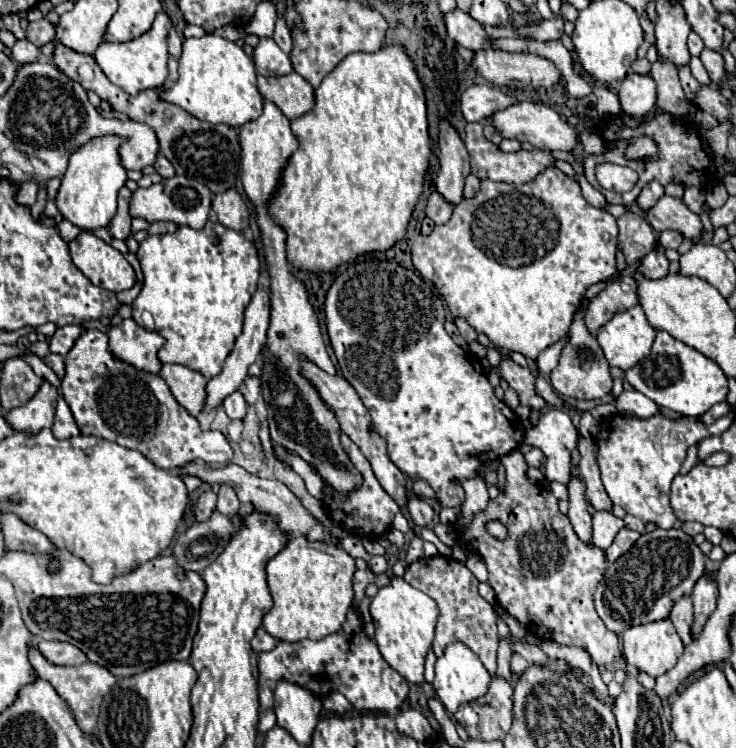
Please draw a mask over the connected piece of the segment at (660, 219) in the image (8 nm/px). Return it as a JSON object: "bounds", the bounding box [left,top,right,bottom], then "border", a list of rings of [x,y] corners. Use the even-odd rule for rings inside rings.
{"bounds":[645,196,701,238],"border":[[[663,196],[657,200],[653,208],[645,212],[647,222],[657,230],[663,232],[667,228],[675,228],[683,232],[685,238],[699,238],[701,236],[701,220],[697,214],[693,214],[681,198],[675,196]]]}

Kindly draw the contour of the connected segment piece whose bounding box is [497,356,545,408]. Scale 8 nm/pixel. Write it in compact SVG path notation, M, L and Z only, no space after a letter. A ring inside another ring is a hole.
M501 356L497 372L501 378L505 378L509 382L511 388L517 390L521 404L525 404L529 408L543 408L545 406L545 400L533 392L535 378L529 368L521 368L509 356Z

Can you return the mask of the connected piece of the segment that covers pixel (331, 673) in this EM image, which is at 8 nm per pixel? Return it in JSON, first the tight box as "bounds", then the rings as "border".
{"bounds":[258,570,409,732],"border":[[[357,570],[353,576],[355,588],[355,602],[351,612],[347,614],[347,622],[343,624],[341,634],[329,634],[323,640],[299,640],[299,642],[279,642],[271,652],[258,655],[258,696],[259,696],[259,732],[269,732],[275,726],[275,712],[273,712],[273,690],[279,678],[295,680],[299,686],[311,690],[315,696],[327,696],[327,692],[341,692],[357,712],[397,712],[403,700],[409,694],[407,680],[399,676],[379,654],[375,640],[367,638],[363,632],[363,622],[357,614],[357,604],[365,596],[367,584],[373,582],[371,570]]]}

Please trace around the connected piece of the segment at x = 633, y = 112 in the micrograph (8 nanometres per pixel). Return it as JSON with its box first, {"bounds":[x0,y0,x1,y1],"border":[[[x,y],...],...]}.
{"bounds":[617,72,655,118],"border":[[[629,72],[617,90],[623,114],[641,118],[655,106],[655,80]]]}

